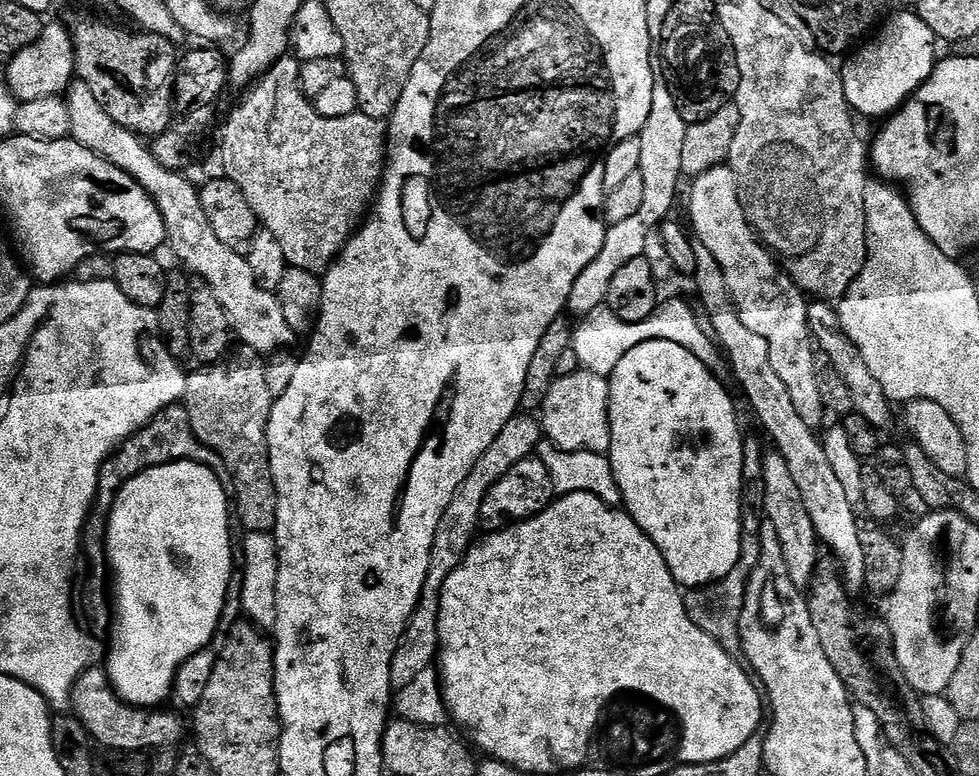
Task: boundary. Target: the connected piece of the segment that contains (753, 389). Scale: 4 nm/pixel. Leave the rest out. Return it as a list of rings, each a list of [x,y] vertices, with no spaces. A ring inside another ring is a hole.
[[[696,242],[694,258],[698,258],[694,283],[706,320],[708,315],[707,323],[710,325],[711,335],[722,349],[726,364],[728,360],[733,374],[744,387],[753,412],[772,439],[771,447],[780,452],[782,458],[786,458],[786,467],[789,468],[798,491],[802,493],[802,502],[810,513],[810,522],[814,522],[816,537],[827,551],[829,548],[833,552],[829,553],[839,564],[849,592],[859,593],[858,590],[864,588],[866,578],[866,557],[862,554],[862,541],[858,539],[861,521],[856,520],[857,509],[846,498],[845,490],[826,458],[824,441],[818,435],[817,429],[802,422],[782,378],[778,378],[774,365],[770,363],[770,346],[766,338],[761,338],[755,330],[747,328],[746,322],[742,322],[742,314],[738,314],[736,303],[730,294],[730,286],[726,286],[726,274],[722,274],[722,266],[718,266],[714,254],[710,254],[706,246]]]

